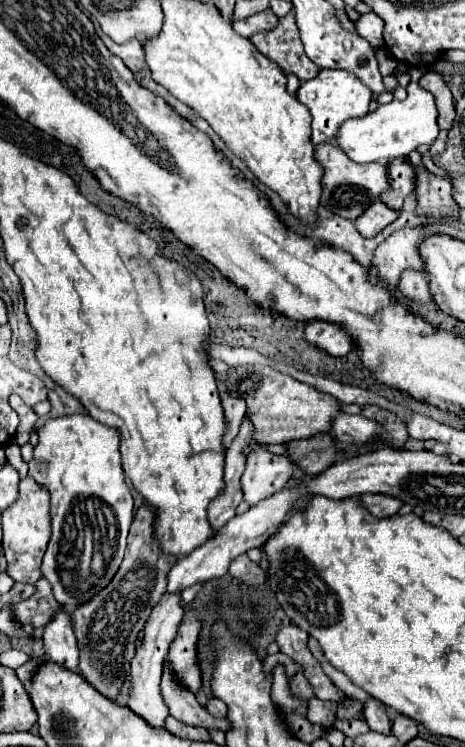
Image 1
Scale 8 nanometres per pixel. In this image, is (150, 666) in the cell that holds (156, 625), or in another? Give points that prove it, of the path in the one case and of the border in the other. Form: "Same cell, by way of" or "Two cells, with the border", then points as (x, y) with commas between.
Same cell, by way of (147, 659)

